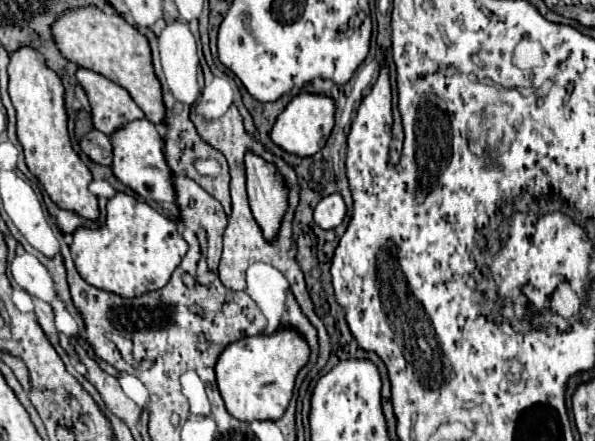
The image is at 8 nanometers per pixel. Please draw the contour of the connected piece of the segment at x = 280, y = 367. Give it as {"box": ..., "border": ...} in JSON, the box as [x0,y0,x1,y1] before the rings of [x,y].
{"box":[215,329,309,421],"border":[[[277,329],[275,335],[245,337],[225,347],[215,365],[217,389],[223,397],[225,409],[239,421],[277,421],[285,413],[299,369],[309,359],[305,339],[291,329]]]}

